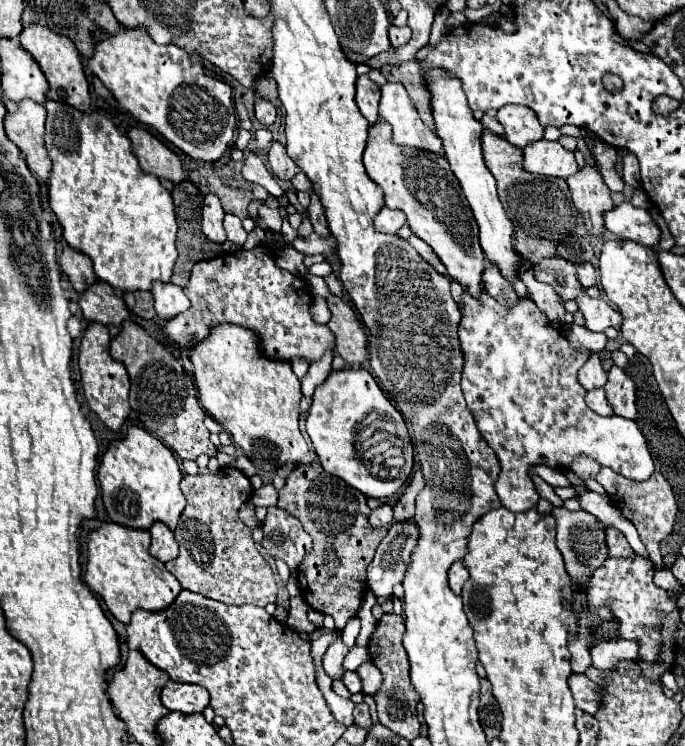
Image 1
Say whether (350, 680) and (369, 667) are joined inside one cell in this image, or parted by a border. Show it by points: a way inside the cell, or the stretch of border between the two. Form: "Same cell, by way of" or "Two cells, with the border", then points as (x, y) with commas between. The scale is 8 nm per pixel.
Two cells, with the border (357, 671), (357, 674), (360, 674), (363, 683), (362, 692)

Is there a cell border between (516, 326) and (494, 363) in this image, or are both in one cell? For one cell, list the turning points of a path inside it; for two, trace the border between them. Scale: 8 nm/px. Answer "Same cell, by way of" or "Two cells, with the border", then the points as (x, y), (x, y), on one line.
Same cell, by way of (516, 349)

